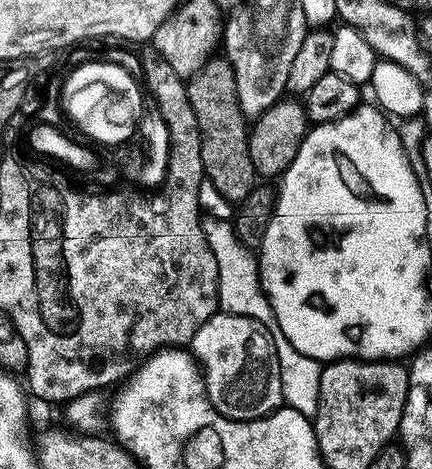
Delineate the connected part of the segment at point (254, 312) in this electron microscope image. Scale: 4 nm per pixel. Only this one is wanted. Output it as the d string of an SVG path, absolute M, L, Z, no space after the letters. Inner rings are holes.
M220 217L203 218L206 243L210 243L210 251L214 251L214 260L218 263L218 303L226 313L242 315L262 323L266 331L270 331L270 339L274 339L274 351L278 355L280 374L282 375L282 395L284 405L289 409L315 418L320 402L322 387L321 362L310 359L310 355L302 355L286 335L282 335L282 327L278 327L278 319L270 307L268 297L260 282L260 262L253 246L236 234L235 224L231 220L223 221Z

